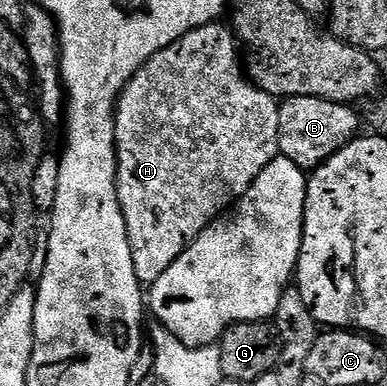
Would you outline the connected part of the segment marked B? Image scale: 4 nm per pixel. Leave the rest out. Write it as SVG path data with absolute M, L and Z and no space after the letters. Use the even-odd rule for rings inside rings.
M287 97L279 104L280 131L278 132L278 152L292 159L296 167L303 171L313 171L323 165L336 151L340 151L349 141L359 136L359 114L353 113L350 105L341 105L319 97Z

